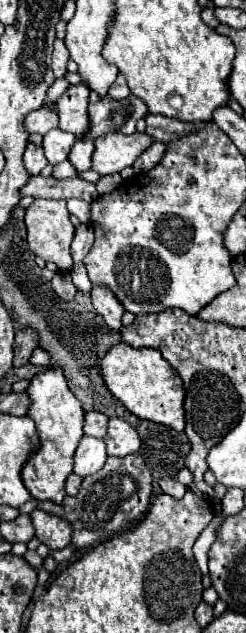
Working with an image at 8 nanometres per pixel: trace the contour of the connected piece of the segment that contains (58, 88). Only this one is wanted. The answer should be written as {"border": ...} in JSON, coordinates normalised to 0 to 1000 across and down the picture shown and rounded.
{"border":[[[248,123],[248,126],[224,126],[224,133],[199,139],[199,145],[191,145],[191,158],[199,161],[224,161],[240,152],[256,152],[264,148],[264,142],[280,139],[280,130],[264,126],[264,123]]]}

